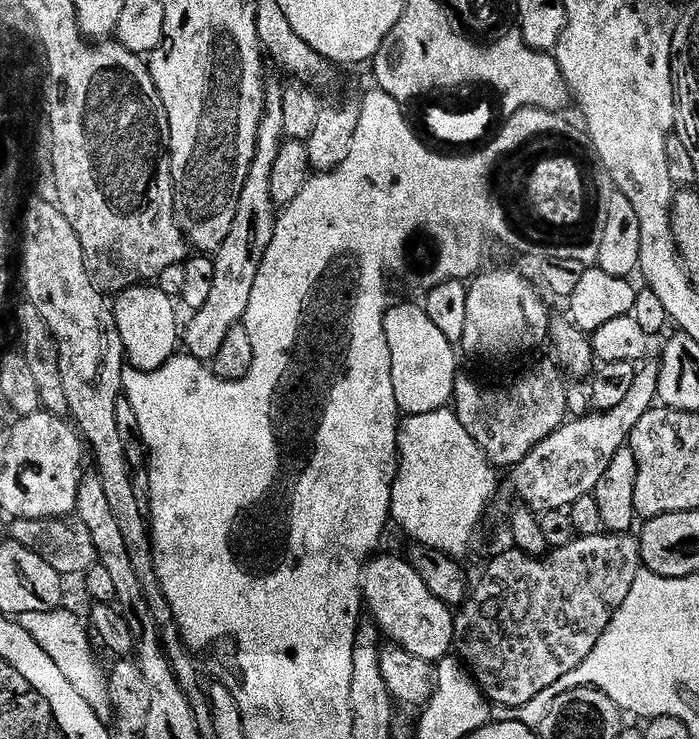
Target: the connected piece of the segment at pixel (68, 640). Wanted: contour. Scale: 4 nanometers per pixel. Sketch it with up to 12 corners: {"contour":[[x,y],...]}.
{"contour":[[74,613],[22,614],[18,623],[70,686],[111,721],[106,672]]}

